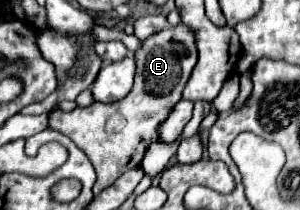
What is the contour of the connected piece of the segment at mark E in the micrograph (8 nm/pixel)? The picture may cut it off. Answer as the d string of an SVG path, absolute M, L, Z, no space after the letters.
M176 25L162 29L144 41L134 53L138 57L138 71L132 91L114 103L92 103L90 107L76 107L70 113L50 113L50 127L68 135L90 159L98 175L94 193L110 187L126 169L138 167L152 141L158 141L158 123L182 99L182 89L198 61L196 35L190 27Z

